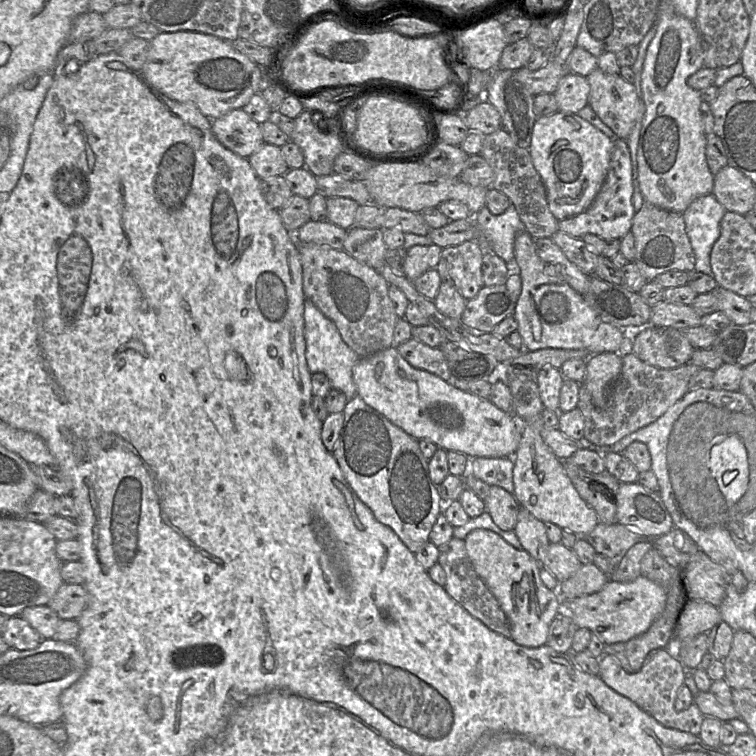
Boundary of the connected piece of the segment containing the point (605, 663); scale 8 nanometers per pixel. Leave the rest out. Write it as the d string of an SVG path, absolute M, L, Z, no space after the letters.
M673 647L671 651L662 648L651 653L642 668L635 673L626 672L618 660L611 655L602 654L596 657L599 662L599 676L611 689L634 702L640 709L647 712L661 725L667 728L699 735L704 715L693 702L689 708L683 711L675 709L677 694L685 680L685 667L675 657Z

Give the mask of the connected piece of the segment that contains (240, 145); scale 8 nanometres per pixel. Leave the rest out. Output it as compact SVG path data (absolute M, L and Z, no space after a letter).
M242 108L213 120L211 129L224 147L246 159L264 144L261 125Z

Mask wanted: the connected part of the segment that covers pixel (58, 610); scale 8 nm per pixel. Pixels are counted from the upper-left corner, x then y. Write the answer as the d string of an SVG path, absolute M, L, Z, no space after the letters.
M63 583L46 604L62 619L76 619L88 603L89 597L82 584Z

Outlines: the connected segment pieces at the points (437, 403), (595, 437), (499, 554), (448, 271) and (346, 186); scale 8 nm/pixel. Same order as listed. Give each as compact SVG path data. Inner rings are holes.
M397 346L360 358L353 367L352 376L356 394L367 405L417 440L430 440L438 448L460 452L470 459L513 457L518 449L522 426L513 413L506 413L491 400L460 390L431 372L414 368L399 354Z
M623 351L621 373L603 408L594 406L586 387L580 384L577 407L584 417L584 438L597 446L610 446L653 423L690 390L689 381L699 369L702 368L691 363L672 369L659 368L645 363L630 351Z
M474 529L464 539L468 557L488 589L497 599L510 625L510 638L518 645L536 648L547 642L549 627L562 610L562 598L557 591L548 589L540 578L540 563L527 551L517 550L497 533L488 529Z
M465 241L442 249L435 268L442 281L451 282L466 300L484 286L482 262L485 249L478 241Z
M338 173L316 177L317 192L326 198L344 197L359 205L374 204L363 181L347 178Z

